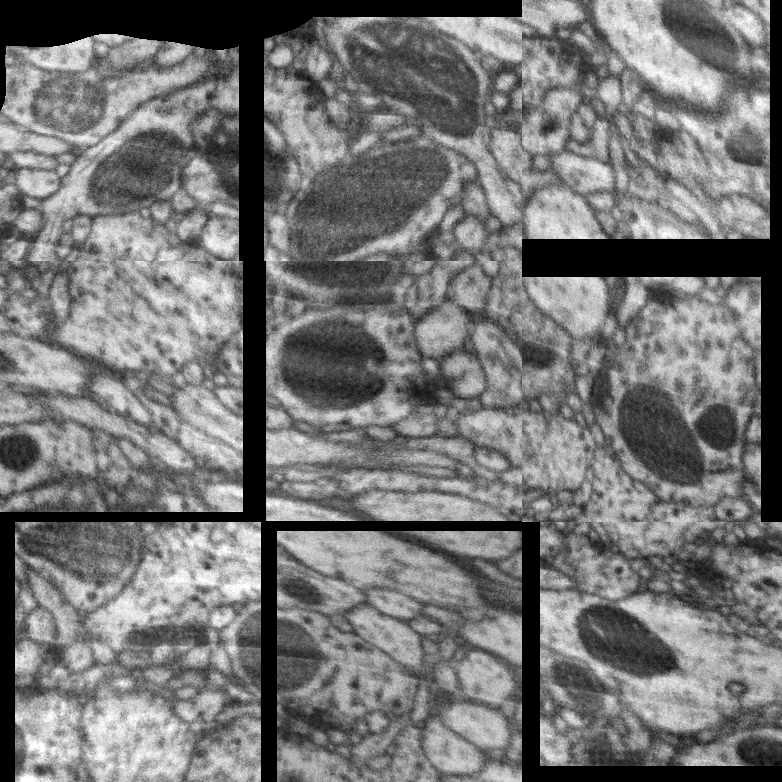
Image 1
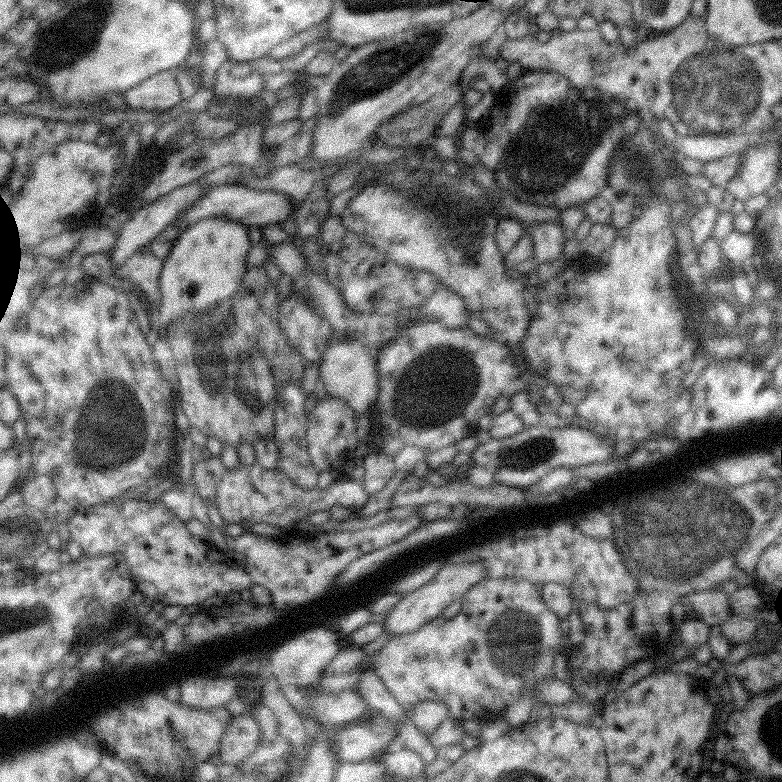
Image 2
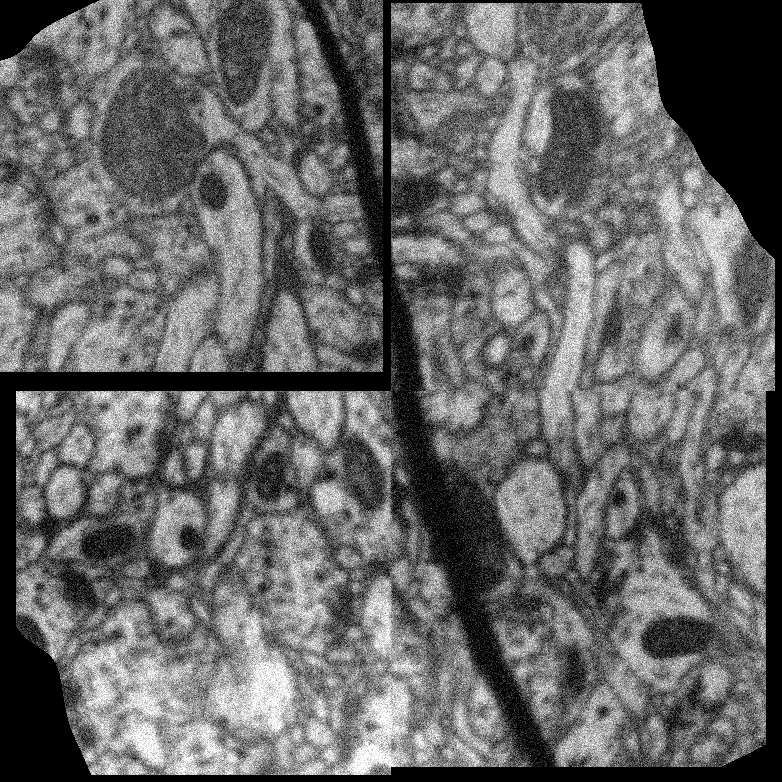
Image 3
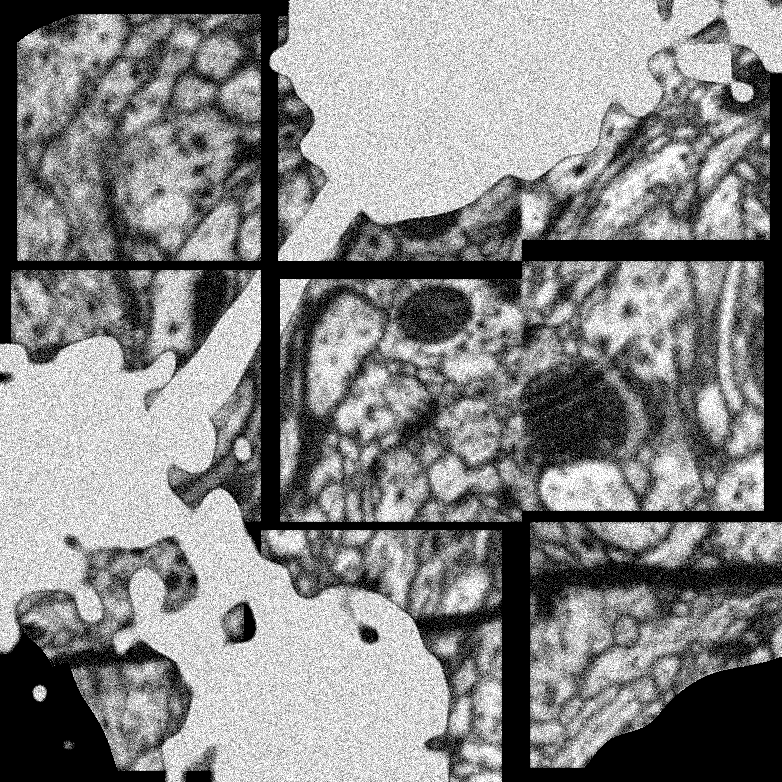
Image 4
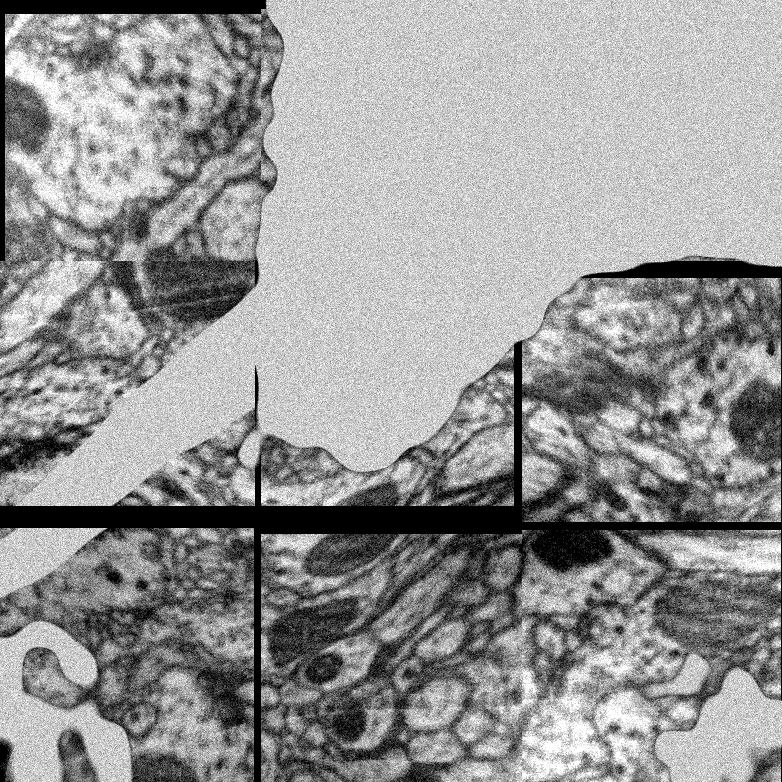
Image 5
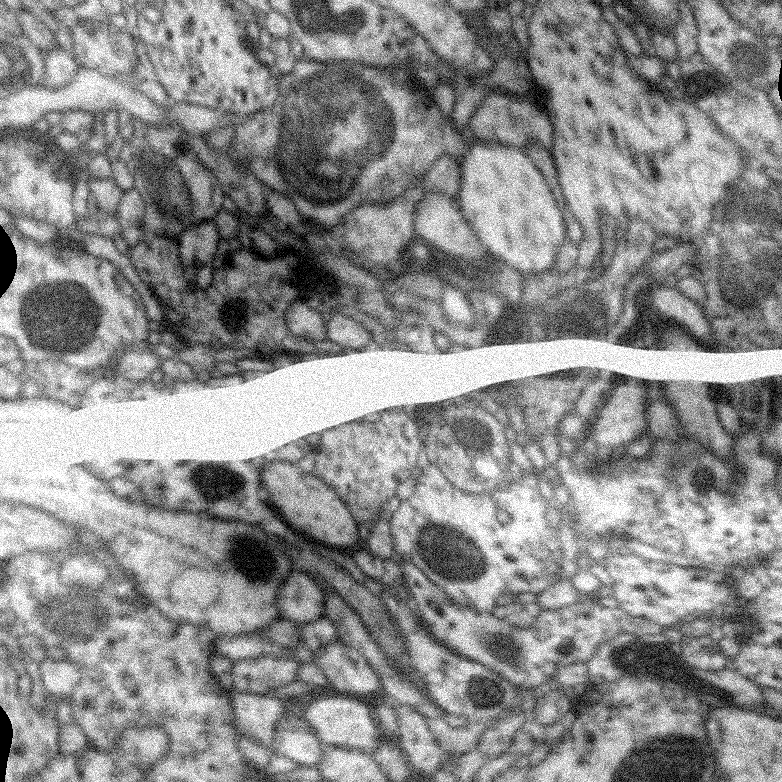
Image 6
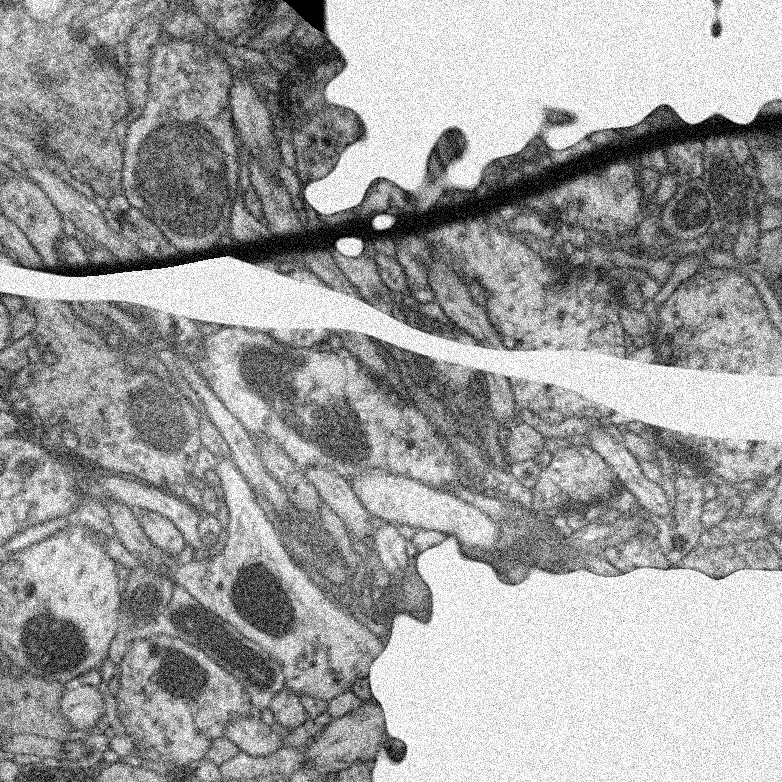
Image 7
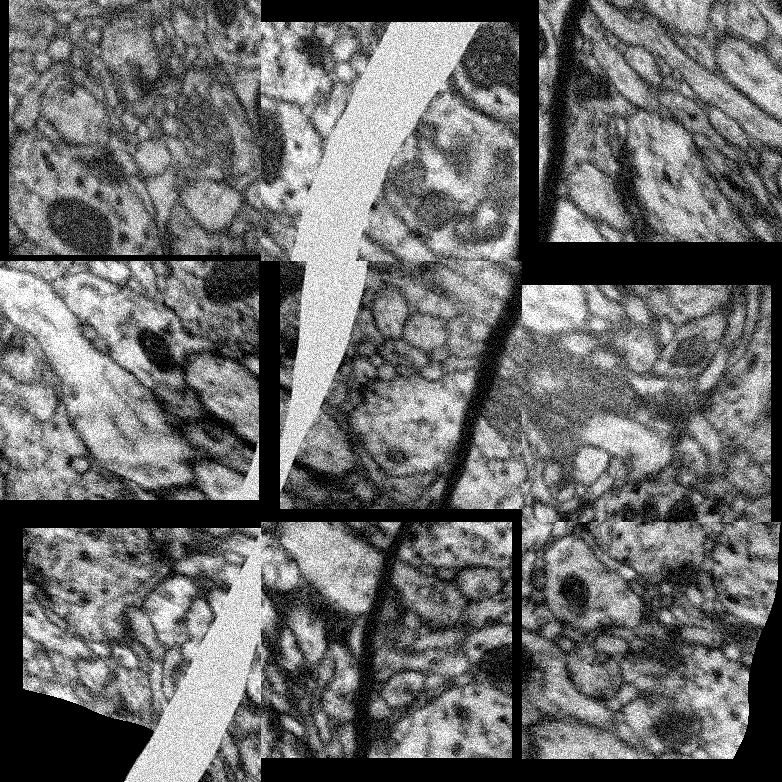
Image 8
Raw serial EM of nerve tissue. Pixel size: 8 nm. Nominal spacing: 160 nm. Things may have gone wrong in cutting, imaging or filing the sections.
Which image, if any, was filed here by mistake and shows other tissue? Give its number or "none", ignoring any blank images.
7

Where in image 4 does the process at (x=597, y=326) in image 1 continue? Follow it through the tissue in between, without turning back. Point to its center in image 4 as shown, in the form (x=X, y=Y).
(x=582, y=500)

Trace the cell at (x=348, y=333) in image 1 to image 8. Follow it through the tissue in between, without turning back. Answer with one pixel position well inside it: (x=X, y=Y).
(x=389, y=310)

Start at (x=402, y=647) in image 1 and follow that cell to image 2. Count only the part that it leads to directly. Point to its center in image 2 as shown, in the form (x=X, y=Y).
(x=449, y=584)

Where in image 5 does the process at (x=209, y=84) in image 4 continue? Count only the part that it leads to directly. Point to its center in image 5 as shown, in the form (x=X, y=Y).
(x=474, y=725)

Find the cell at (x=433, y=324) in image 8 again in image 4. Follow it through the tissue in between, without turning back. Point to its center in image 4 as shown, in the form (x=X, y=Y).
(x=448, y=478)

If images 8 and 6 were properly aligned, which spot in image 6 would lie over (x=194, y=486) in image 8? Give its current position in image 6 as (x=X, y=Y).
(x=254, y=603)

